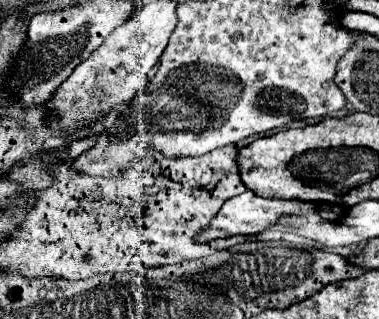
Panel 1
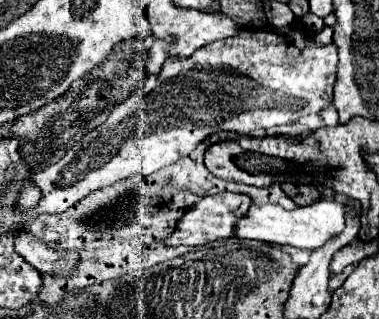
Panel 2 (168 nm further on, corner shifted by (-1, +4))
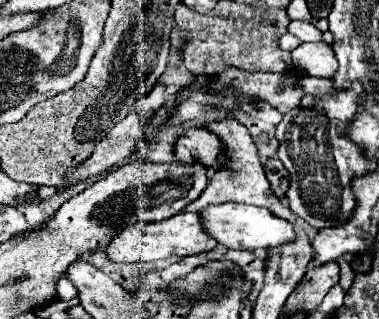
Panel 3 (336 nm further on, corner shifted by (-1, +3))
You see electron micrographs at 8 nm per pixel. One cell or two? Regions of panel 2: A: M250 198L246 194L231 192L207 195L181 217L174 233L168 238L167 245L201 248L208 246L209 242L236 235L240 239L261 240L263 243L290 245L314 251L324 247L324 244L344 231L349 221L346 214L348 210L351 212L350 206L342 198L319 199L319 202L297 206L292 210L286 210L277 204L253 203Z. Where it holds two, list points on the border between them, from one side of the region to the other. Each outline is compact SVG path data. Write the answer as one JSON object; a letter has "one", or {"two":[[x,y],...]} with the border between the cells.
{"A":{"two":[[253,203],[243,218],[236,224],[235,234]]}}

